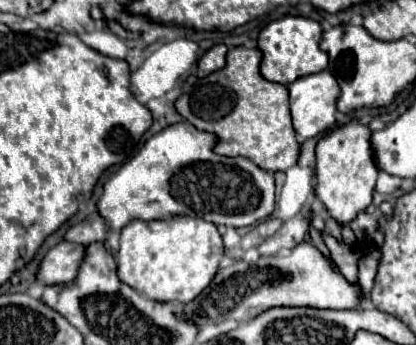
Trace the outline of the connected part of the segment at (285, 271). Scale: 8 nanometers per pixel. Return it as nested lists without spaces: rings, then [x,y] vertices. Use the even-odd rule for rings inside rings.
[[[300,243],[296,245],[290,255],[276,255],[276,257],[260,257],[256,263],[246,263],[246,261],[238,261],[232,267],[220,269],[216,273],[216,277],[212,279],[212,283],[190,303],[186,303],[182,309],[184,313],[196,323],[202,325],[204,321],[212,319],[212,321],[226,321],[226,319],[234,319],[234,321],[252,321],[254,317],[258,317],[258,313],[264,313],[266,309],[272,307],[314,307],[314,309],[360,309],[364,301],[364,293],[360,289],[358,283],[350,283],[338,269],[332,267],[332,261],[318,251],[312,243]]]

